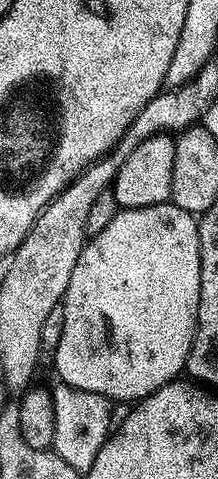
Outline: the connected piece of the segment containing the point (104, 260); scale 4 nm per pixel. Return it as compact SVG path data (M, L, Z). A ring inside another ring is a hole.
M172 202L150 205L142 209L117 210L114 221L102 229L102 233L91 236L85 242L82 253L78 257L78 265L74 265L74 273L70 273L70 281L60 298L59 315L62 321L62 341L58 358L71 382L82 385L89 393L94 393L98 401L102 401L109 409L127 409L138 405L146 397L158 393L162 385L174 381L188 366L190 345L194 341L194 329L198 325L198 309L200 308L200 225L197 216L186 209L178 209Z

